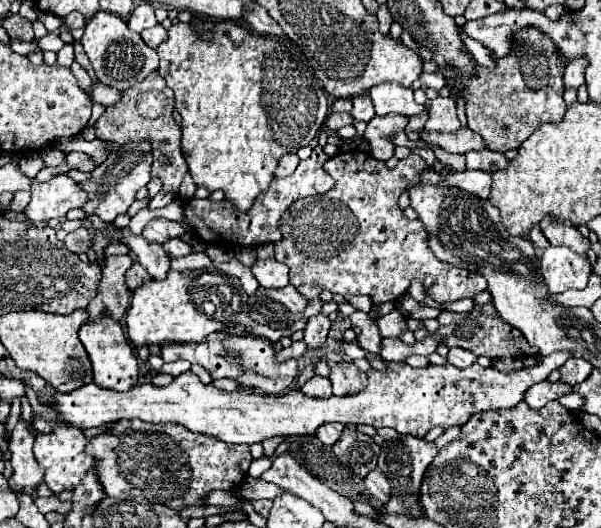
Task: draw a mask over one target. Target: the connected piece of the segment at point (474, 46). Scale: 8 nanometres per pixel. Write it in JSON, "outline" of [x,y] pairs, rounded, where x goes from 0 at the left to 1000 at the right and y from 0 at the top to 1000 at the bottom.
{"outline":[[[764,53],[764,63],[769,78],[779,97],[787,104],[797,123],[812,131],[822,131],[822,114],[815,108],[815,98],[795,78],[777,68],[769,53]]]}

